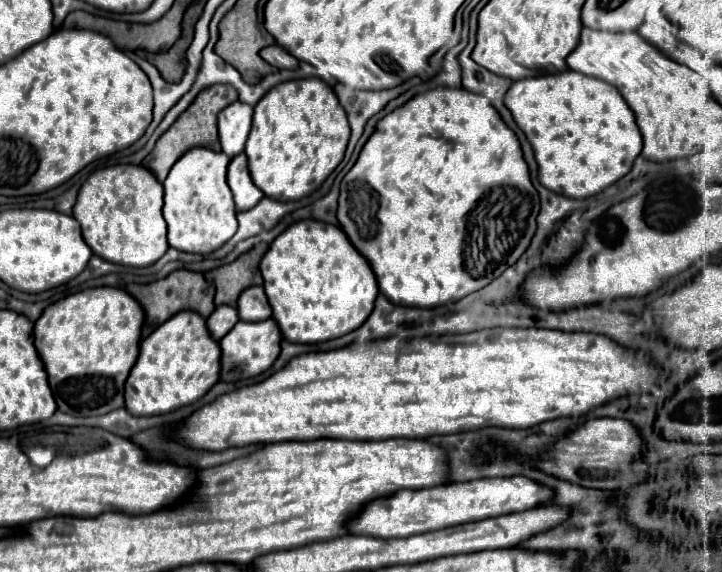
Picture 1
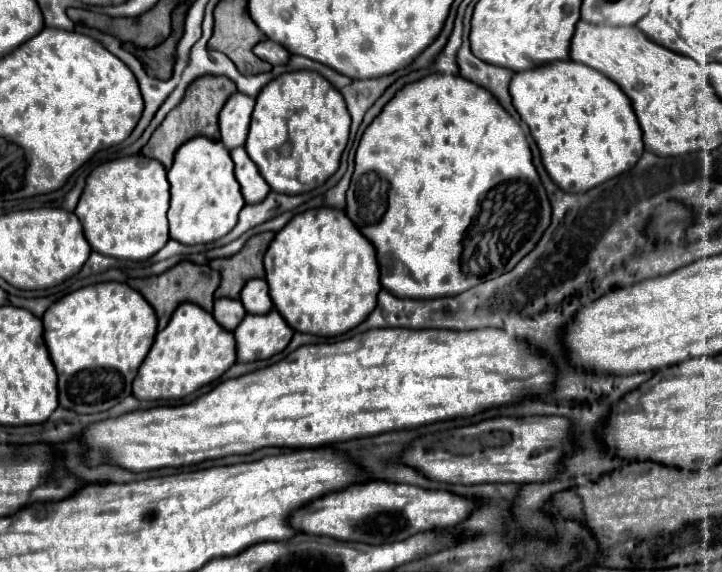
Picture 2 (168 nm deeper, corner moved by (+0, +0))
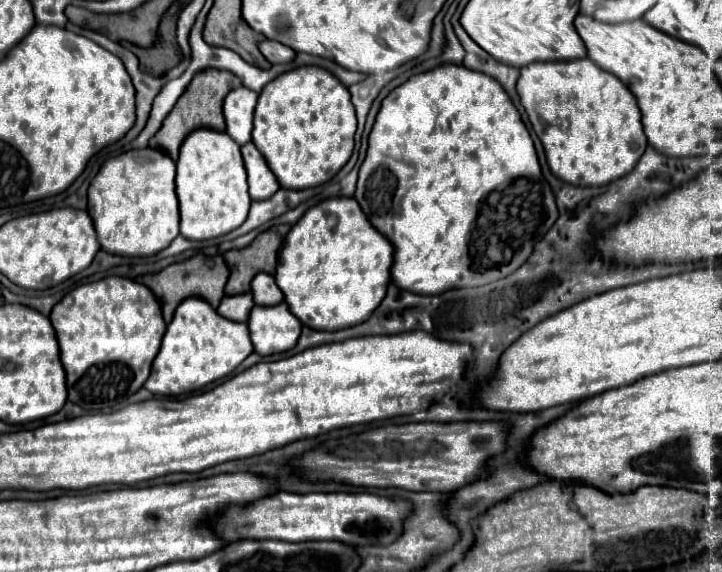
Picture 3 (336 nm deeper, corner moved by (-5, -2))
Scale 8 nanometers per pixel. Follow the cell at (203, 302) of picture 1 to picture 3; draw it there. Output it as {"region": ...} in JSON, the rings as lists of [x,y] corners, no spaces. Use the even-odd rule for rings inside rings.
{"region":[[[193,256],[193,258],[189,258],[189,260],[171,264],[171,266],[167,266],[165,270],[161,270],[161,272],[157,272],[157,274],[139,276],[137,280],[139,280],[141,284],[145,284],[147,288],[153,290],[153,294],[157,296],[157,300],[159,300],[161,306],[163,306],[165,322],[171,322],[171,316],[173,316],[175,308],[177,308],[179,302],[183,302],[187,296],[199,296],[199,298],[207,300],[213,308],[217,308],[219,300],[223,298],[223,288],[225,288],[227,278],[229,278],[229,268],[227,268],[225,258]]]}

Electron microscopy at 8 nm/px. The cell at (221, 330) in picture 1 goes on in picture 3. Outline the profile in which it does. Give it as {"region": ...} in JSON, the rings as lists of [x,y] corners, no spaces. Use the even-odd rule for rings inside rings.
{"region":[[[245,292],[245,294],[237,294],[237,296],[225,296],[217,308],[217,312],[229,320],[235,322],[247,322],[249,312],[253,308],[253,294]]]}

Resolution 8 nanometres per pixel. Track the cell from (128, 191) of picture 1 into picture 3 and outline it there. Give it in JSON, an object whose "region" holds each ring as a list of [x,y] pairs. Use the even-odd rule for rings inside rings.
{"region":[[[157,148],[129,150],[109,158],[91,180],[89,186],[89,216],[93,218],[99,244],[105,252],[119,256],[153,256],[167,248],[179,236],[179,202],[175,194],[175,162]]]}

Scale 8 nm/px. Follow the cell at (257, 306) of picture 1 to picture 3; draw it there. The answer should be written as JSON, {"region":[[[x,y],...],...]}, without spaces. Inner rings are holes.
{"region":[[[259,272],[251,282],[251,290],[253,290],[255,304],[259,306],[275,306],[283,302],[283,292],[281,288],[277,288],[277,282],[271,274]]]}

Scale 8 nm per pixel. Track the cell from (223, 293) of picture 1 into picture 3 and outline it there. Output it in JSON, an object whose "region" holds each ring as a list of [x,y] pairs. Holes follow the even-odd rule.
{"region":[[[277,224],[261,232],[249,246],[225,252],[231,276],[225,286],[225,294],[243,294],[251,290],[251,280],[259,272],[273,274],[277,264],[277,252],[291,226]]]}

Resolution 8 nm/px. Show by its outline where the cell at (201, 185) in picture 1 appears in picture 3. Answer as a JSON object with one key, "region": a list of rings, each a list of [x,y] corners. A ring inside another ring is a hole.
{"region":[[[201,128],[201,132],[191,132],[185,138],[185,144],[181,146],[181,154],[177,160],[177,196],[179,196],[179,208],[181,208],[181,234],[189,240],[209,240],[217,238],[221,234],[227,234],[241,226],[247,218],[251,198],[247,194],[247,172],[243,168],[243,158],[239,144],[233,142],[231,136],[225,132],[213,132],[207,128]]]}

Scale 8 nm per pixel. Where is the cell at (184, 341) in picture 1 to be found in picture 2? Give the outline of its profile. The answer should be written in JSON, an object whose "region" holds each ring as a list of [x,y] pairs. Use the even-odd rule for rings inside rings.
{"region":[[[180,304],[168,326],[156,334],[154,344],[132,382],[132,394],[146,402],[182,400],[198,388],[218,380],[234,362],[236,344],[232,332],[224,330],[212,314],[200,306]]]}

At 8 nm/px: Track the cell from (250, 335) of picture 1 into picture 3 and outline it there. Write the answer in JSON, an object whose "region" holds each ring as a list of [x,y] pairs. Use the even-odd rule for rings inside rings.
{"region":[[[285,302],[273,308],[253,308],[249,316],[249,330],[255,352],[261,356],[291,350],[301,334],[301,322],[289,312]]]}

